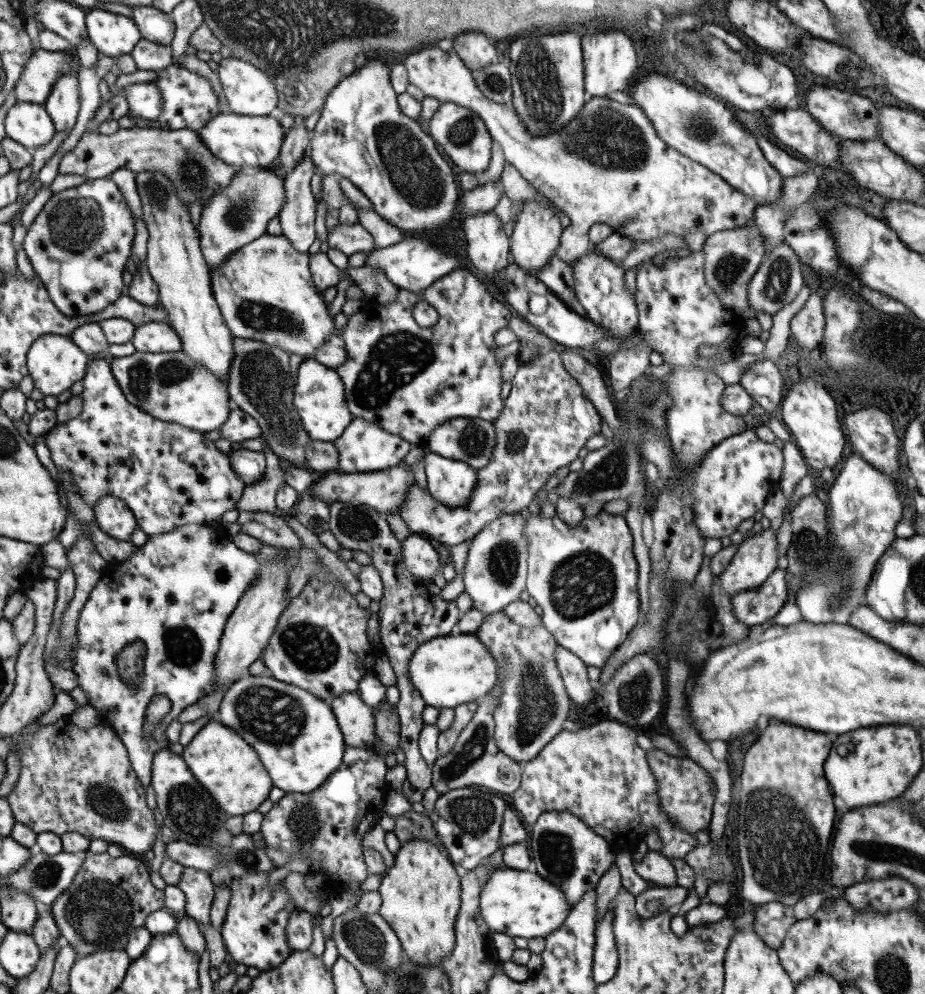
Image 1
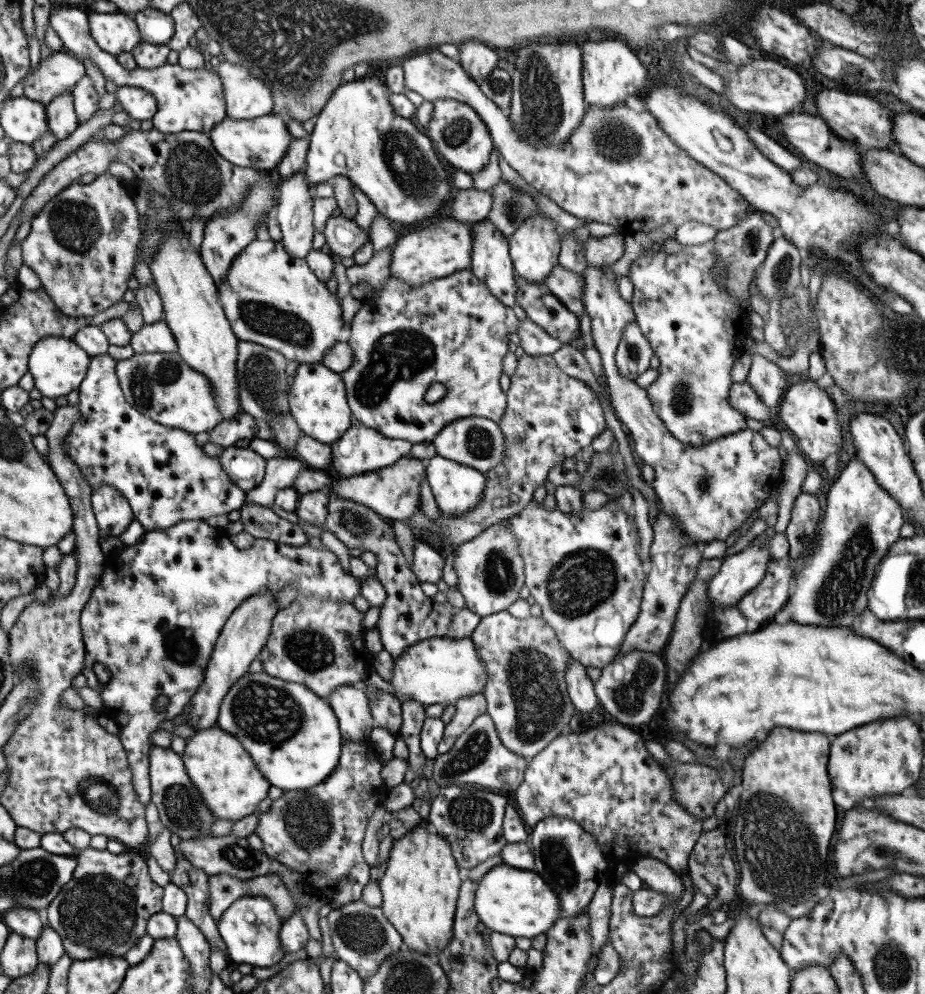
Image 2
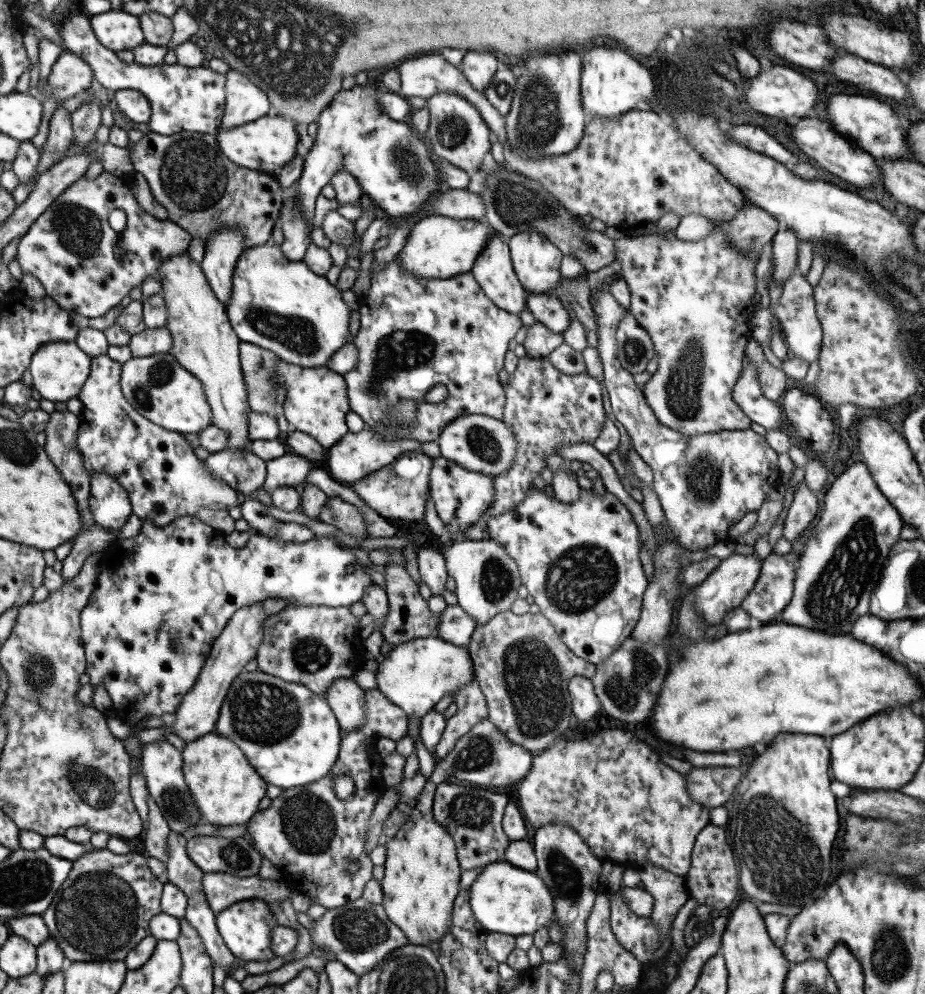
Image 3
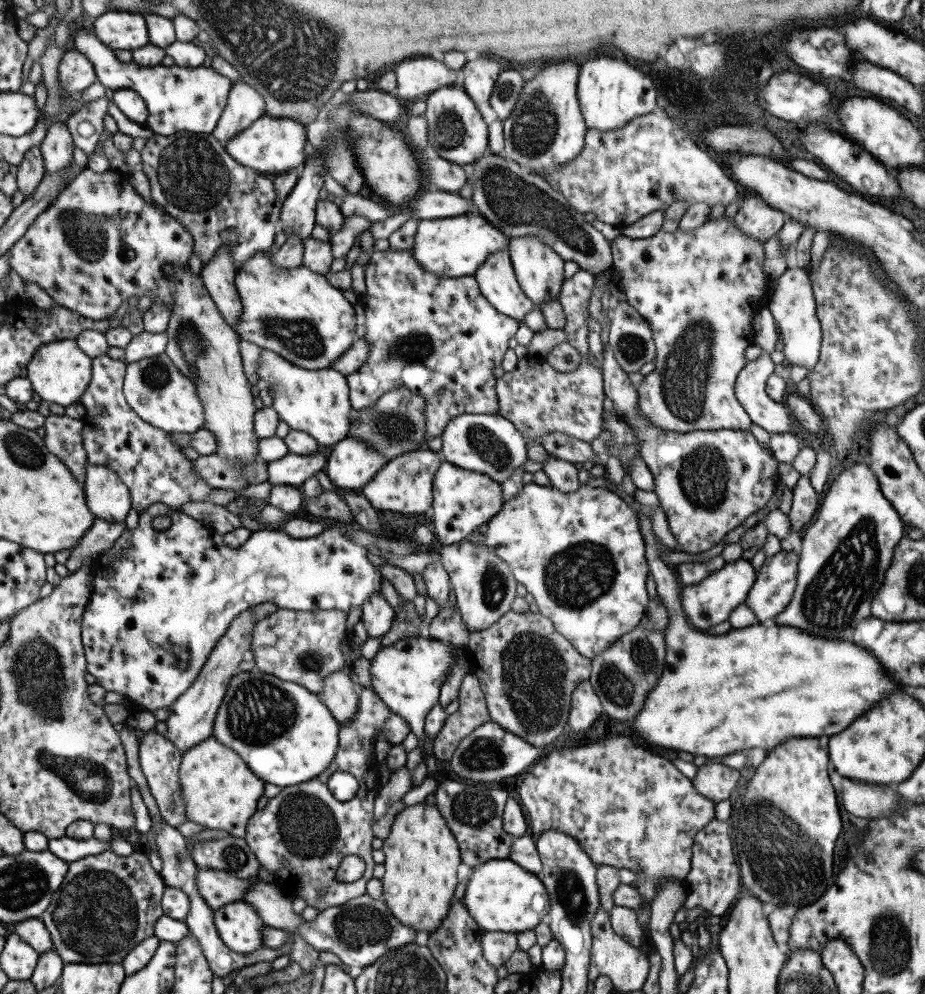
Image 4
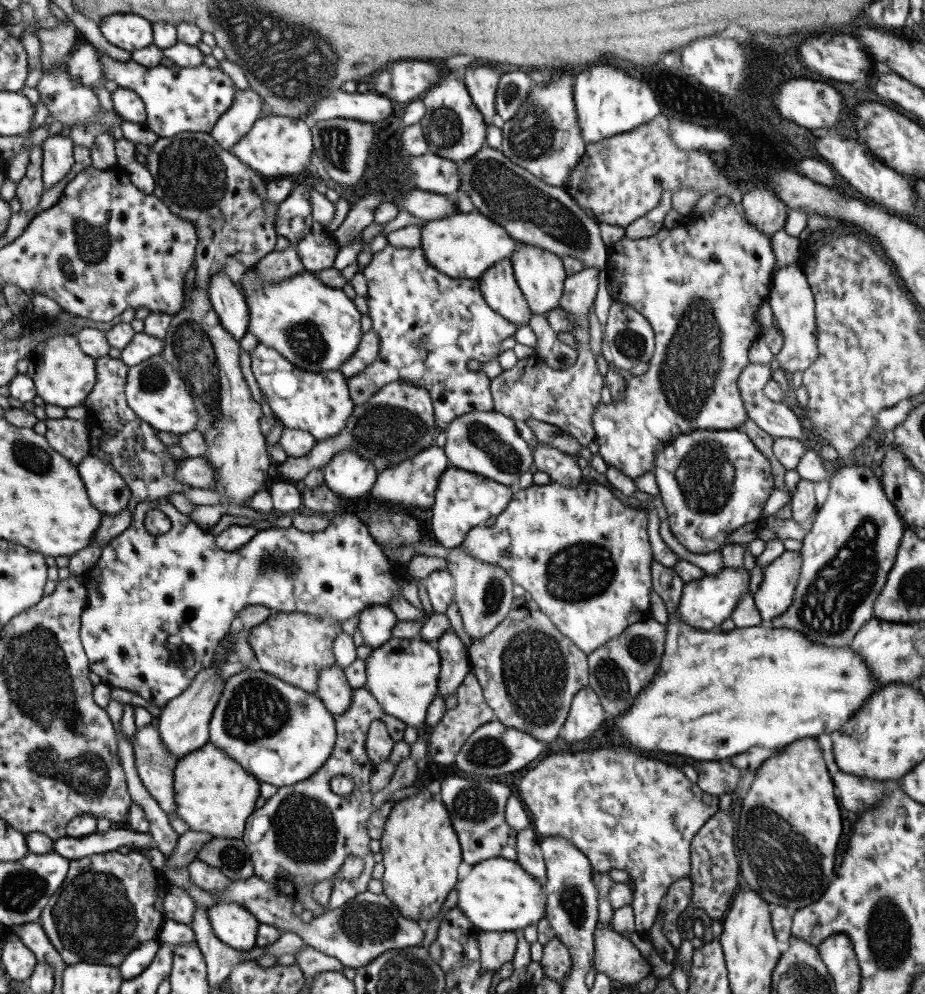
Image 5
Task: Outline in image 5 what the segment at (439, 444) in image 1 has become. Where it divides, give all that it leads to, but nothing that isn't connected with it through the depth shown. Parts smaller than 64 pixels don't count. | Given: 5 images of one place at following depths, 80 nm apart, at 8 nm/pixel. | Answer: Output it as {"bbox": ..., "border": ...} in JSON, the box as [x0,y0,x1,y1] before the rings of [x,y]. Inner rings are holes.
{"bbox":[444,411,532,487],"border":[[[494,411],[461,414],[449,422],[445,434],[444,455],[450,467],[477,474],[493,482],[515,487],[519,477],[529,472],[532,451],[515,428],[513,420]]]}

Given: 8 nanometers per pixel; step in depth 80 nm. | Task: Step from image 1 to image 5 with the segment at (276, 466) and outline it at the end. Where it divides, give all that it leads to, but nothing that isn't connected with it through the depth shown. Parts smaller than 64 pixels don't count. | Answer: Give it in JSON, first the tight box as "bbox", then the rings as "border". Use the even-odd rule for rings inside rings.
{"bbox":[277,380,440,484],"border":[[[398,380],[382,386],[369,400],[353,406],[352,414],[345,421],[346,426],[331,437],[317,441],[305,456],[287,457],[283,464],[277,464],[277,474],[281,481],[295,484],[301,481],[311,469],[323,469],[331,457],[343,449],[354,450],[359,456],[369,460],[376,474],[385,468],[393,468],[405,460],[433,447],[435,436],[440,430],[435,428],[433,403],[429,393],[412,382]]]}

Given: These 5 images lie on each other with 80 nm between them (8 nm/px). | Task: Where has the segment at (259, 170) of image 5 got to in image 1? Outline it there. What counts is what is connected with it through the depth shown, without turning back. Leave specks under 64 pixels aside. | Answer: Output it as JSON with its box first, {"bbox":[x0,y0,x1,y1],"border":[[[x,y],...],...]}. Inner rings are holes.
{"bbox":[198,112,284,168],"border":[[[231,112],[216,114],[198,131],[200,141],[215,158],[234,167],[264,168],[278,158],[284,137],[279,121],[270,115],[245,116]]]}

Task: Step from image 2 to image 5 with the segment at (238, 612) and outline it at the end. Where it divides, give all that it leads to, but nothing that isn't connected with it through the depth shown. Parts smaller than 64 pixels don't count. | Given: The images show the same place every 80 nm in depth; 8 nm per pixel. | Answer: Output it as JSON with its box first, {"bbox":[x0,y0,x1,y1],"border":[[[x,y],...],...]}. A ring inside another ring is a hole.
{"bbox":[156,642,231,762],"border":[[[220,642],[220,646],[214,652],[213,660],[208,666],[202,668],[196,674],[197,676],[193,678],[187,689],[172,698],[160,709],[161,714],[158,717],[156,729],[170,757],[173,757],[176,762],[187,753],[192,753],[195,749],[199,749],[200,746],[208,742],[208,724],[224,684],[217,678],[218,668],[216,664],[228,662],[228,650],[231,647],[231,643]]]}

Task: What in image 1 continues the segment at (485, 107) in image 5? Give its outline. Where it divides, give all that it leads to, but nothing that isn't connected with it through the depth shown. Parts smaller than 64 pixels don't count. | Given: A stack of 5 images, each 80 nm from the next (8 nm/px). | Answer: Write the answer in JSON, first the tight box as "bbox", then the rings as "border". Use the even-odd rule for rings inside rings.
{"bbox":[452,32,497,72],"border":[[[477,32],[457,34],[457,38],[453,38],[452,50],[470,72],[487,68],[487,64],[495,62],[497,51],[483,34]]]}

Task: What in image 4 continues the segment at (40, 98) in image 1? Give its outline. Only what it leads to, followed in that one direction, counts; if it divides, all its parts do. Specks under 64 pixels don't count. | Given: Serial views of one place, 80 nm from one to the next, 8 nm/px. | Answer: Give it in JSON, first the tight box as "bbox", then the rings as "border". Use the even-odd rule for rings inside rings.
{"bbox":[57,49,96,92],"border":[[[74,49],[67,50],[65,54],[61,54],[57,66],[58,84],[68,92],[83,91],[96,80],[93,68],[83,54]]]}

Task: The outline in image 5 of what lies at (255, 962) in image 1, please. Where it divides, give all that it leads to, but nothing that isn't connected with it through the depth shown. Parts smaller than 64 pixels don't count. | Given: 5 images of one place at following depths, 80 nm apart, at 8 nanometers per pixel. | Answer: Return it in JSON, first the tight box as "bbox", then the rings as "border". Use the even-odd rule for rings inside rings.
{"bbox":[206,902,259,952],"border":[[[219,902],[206,910],[211,932],[226,946],[237,952],[249,952],[256,947],[259,923],[245,908],[233,903]]]}

